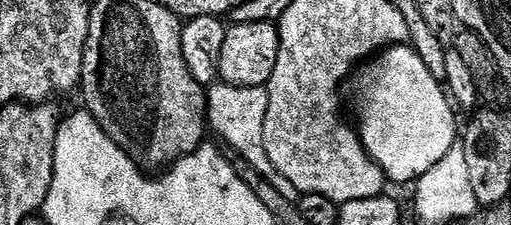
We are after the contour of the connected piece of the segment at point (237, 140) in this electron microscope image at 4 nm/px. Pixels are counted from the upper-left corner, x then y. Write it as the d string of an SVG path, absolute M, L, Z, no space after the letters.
M217 83L207 90L208 108L206 121L212 129L237 153L239 160L249 164L254 170L266 179L267 183L275 188L283 196L292 202L299 202L302 194L296 190L294 183L290 183L270 163L270 155L266 155L266 143L264 142L264 128L266 127L266 107L268 106L267 88L258 87L234 87Z

